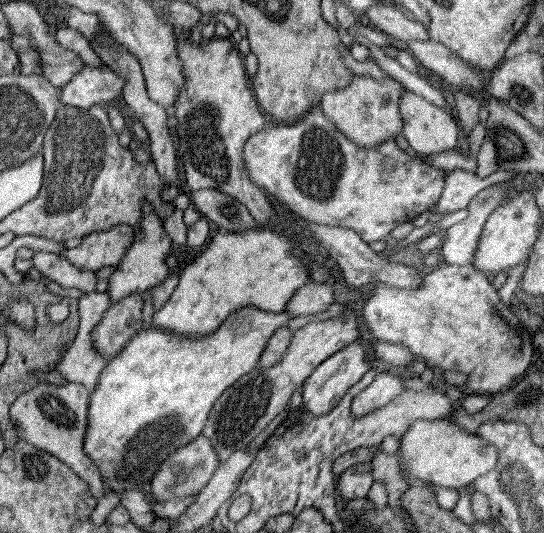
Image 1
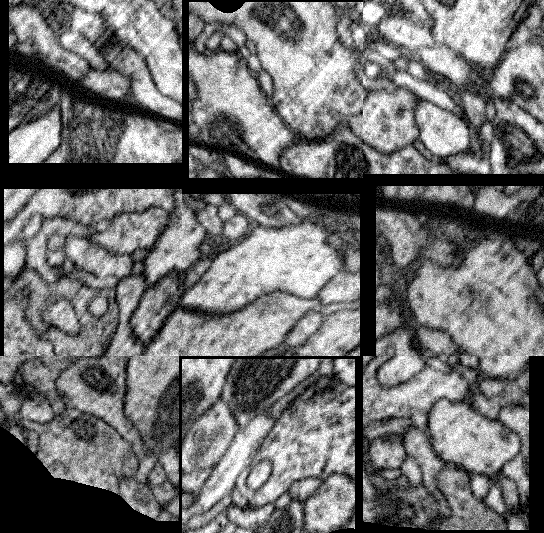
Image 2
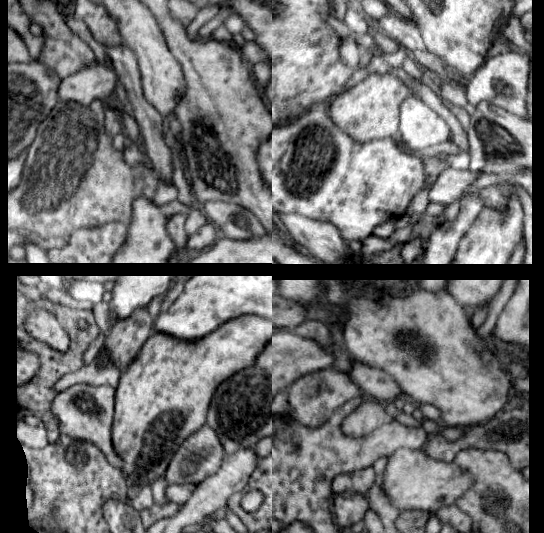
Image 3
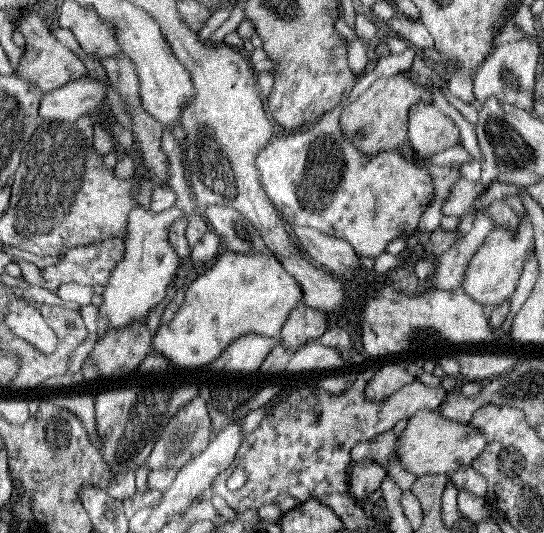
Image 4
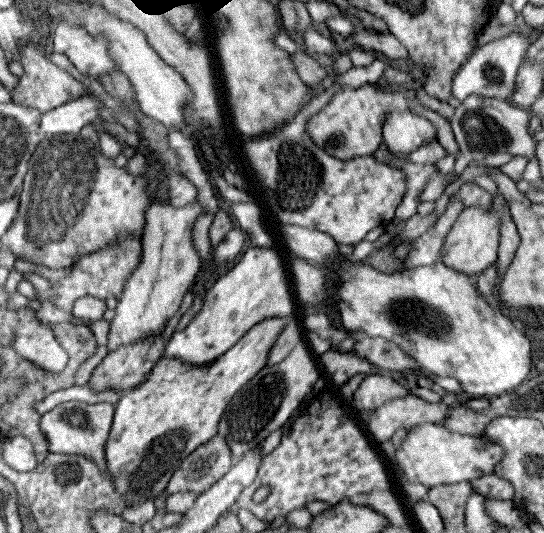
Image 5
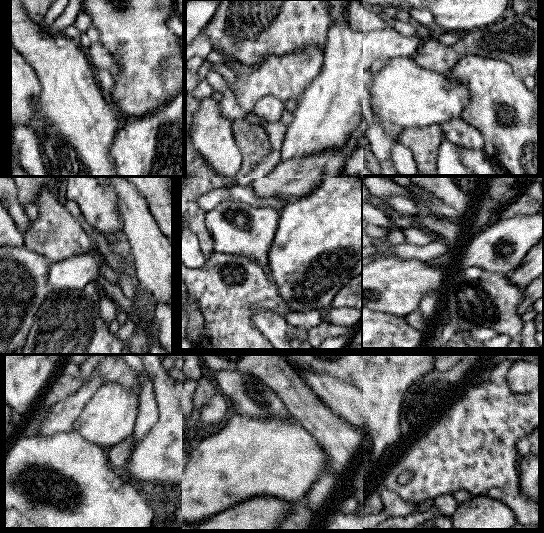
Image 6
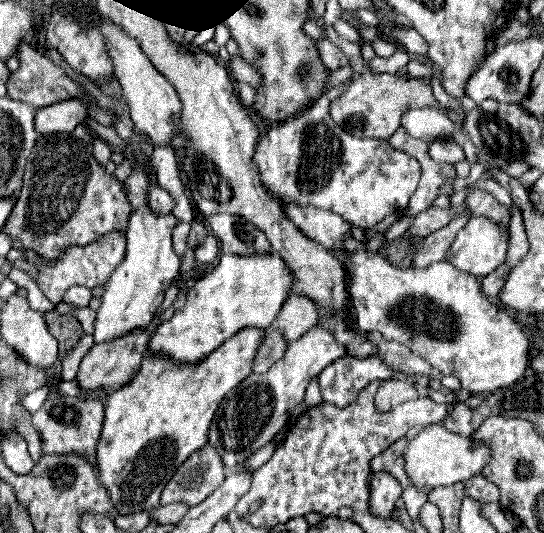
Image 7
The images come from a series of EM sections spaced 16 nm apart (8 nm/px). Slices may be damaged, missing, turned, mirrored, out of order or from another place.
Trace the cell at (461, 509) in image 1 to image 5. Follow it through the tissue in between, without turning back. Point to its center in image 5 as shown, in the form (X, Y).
(504, 511)

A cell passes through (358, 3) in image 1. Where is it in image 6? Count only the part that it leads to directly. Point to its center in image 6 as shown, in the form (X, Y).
(404, 205)

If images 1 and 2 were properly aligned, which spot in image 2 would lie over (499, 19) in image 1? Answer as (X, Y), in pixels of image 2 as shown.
(500, 10)

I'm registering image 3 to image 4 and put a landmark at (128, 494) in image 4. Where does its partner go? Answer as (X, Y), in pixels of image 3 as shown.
(146, 505)

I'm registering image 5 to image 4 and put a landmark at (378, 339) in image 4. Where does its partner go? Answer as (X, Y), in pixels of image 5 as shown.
(358, 315)

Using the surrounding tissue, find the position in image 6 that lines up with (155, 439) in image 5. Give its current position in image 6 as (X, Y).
(323, 252)

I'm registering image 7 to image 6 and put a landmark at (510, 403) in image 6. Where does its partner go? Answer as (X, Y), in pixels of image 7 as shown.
(373, 422)

